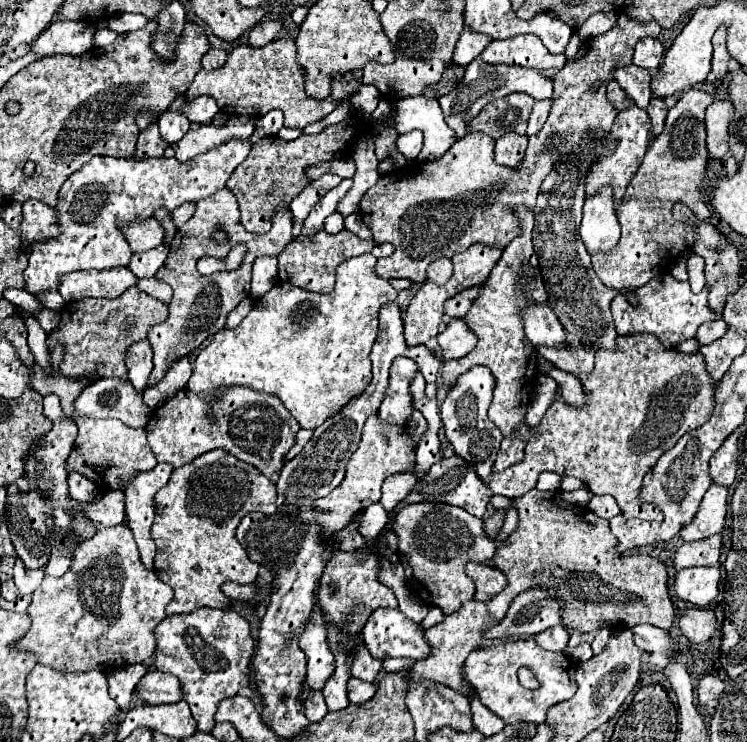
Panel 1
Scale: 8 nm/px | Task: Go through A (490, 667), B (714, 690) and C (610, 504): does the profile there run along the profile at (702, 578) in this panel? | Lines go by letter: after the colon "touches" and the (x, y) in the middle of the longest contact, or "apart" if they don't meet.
A: apart
B: apart
C: apart

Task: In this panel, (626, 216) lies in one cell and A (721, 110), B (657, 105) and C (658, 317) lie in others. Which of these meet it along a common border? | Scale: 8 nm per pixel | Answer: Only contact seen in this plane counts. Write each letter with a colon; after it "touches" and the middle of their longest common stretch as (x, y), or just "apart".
A: touches (706, 132)
B: touches (664, 123)
C: touches (652, 278)

